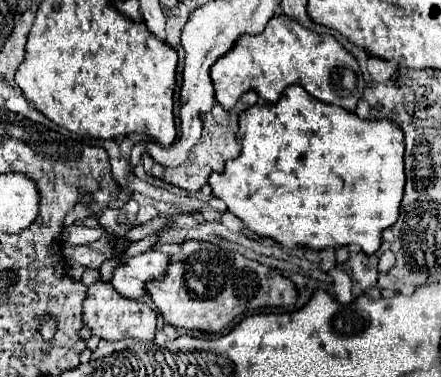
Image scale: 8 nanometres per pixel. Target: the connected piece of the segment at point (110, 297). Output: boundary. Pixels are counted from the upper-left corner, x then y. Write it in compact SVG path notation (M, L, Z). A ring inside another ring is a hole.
M98 280L88 286L88 296L84 300L84 320L86 320L86 326L92 328L92 332L98 338L106 338L110 342L122 340L122 338L138 338L142 342L152 342L156 332L158 312L140 300L128 300L120 296L110 282Z

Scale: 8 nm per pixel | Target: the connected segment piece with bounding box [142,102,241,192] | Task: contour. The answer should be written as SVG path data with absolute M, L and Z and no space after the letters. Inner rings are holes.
M216 102L214 108L212 108L210 112L206 112L206 116L202 116L202 120L204 120L204 130L202 130L202 136L200 136L200 140L198 140L198 144L196 144L196 152L198 152L198 154L190 154L190 158L188 158L184 164L172 166L172 168L170 168L170 166L162 166L162 164L154 162L150 154L144 154L144 156L142 156L144 170L146 170L148 174L156 176L156 178L166 180L168 184L174 184L174 186L184 188L184 190L188 190L188 192L200 190L200 188L208 182L208 178L210 178L210 174L212 174L214 170L224 170L224 164L226 164L228 160L234 160L241 152L241 148L236 144L236 138L234 138L234 134L236 134L236 130L238 130L238 114L236 114L234 110L230 110L230 112L224 110L224 108Z

